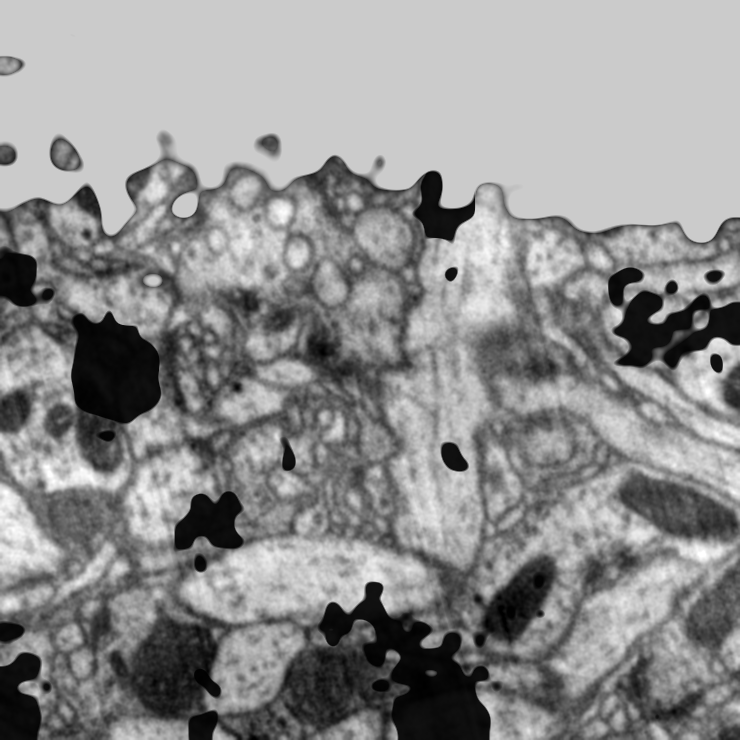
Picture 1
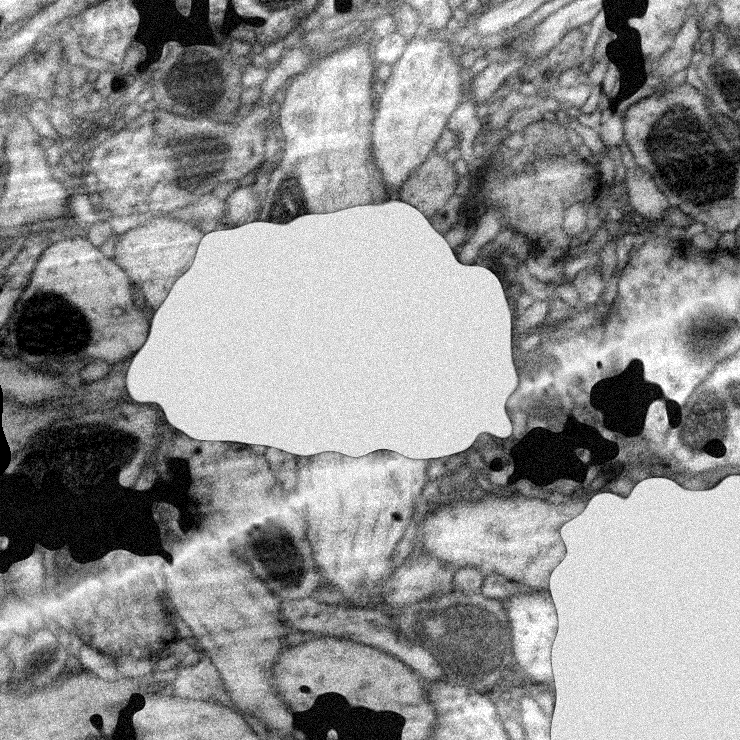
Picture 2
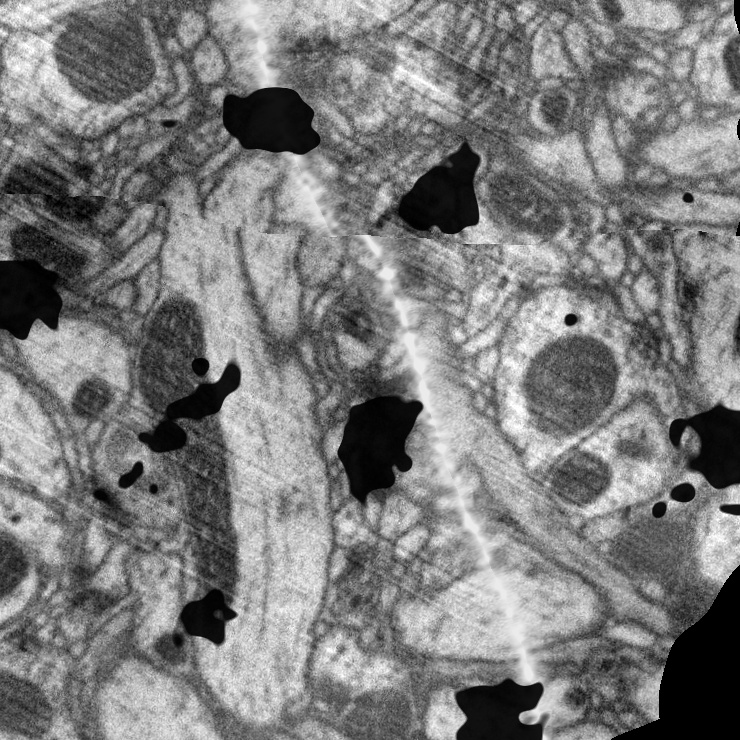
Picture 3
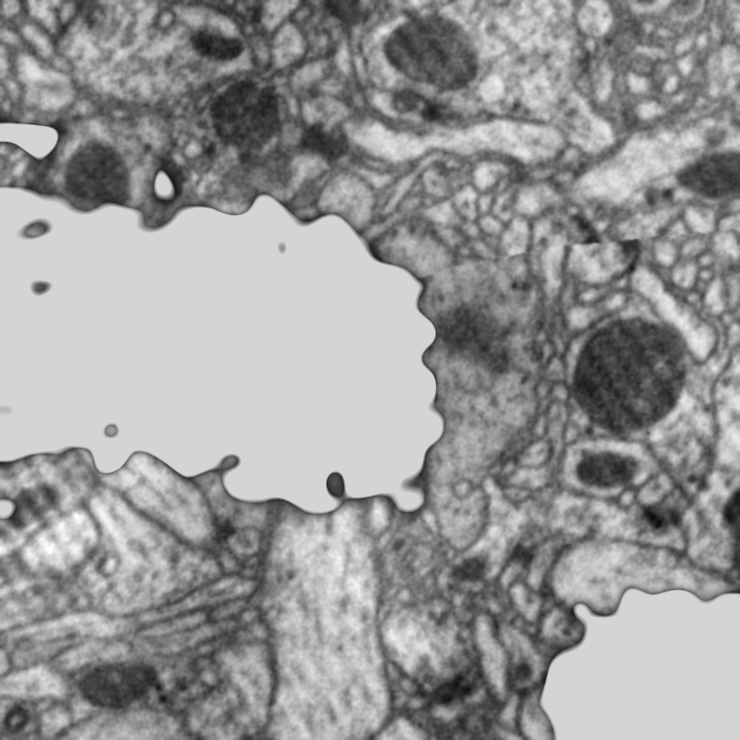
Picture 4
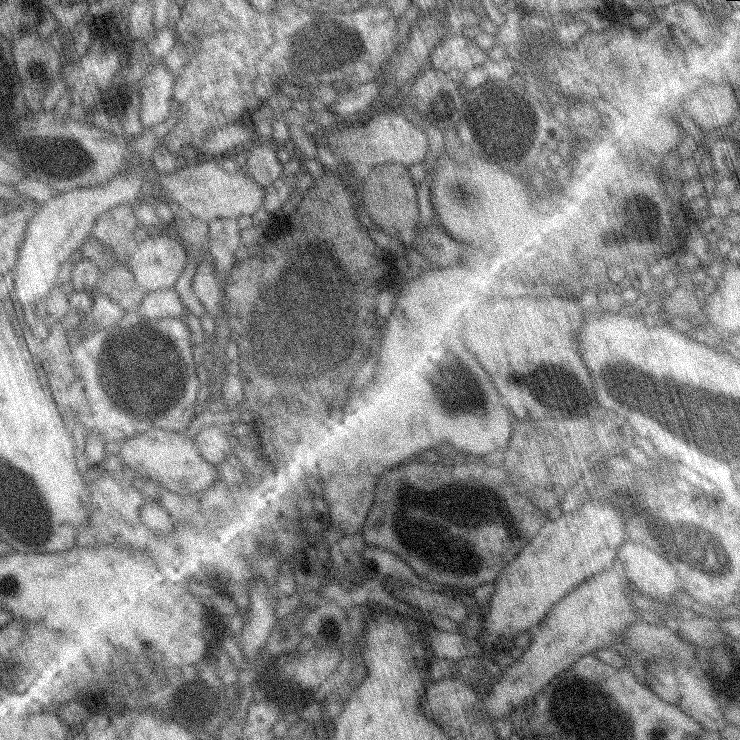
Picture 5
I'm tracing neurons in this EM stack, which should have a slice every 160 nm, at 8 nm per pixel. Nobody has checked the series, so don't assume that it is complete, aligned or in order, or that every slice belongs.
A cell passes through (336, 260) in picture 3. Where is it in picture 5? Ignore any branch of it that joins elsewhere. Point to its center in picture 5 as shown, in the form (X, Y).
(390, 197)

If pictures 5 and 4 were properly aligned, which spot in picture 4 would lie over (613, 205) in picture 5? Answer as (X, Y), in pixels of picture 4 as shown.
(107, 171)

